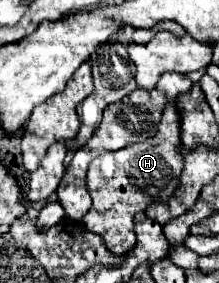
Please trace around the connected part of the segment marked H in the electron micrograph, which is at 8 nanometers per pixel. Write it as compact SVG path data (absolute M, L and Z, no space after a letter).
M175 103L167 105L163 111L163 119L159 123L159 131L155 137L127 145L115 153L103 153L93 159L87 171L87 187L93 199L93 207L83 217L83 225L101 235L107 249L113 255L127 253L133 245L133 217L145 211L153 203L167 203L175 189L177 181L183 173L185 157L181 151L181 113Z

